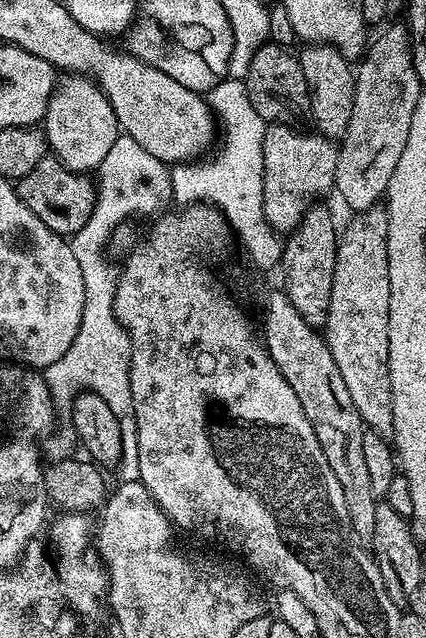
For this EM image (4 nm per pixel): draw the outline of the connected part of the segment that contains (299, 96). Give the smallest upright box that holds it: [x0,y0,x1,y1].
[245,41,312,128]

